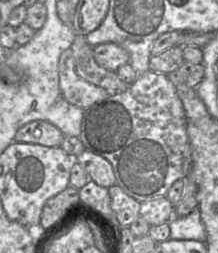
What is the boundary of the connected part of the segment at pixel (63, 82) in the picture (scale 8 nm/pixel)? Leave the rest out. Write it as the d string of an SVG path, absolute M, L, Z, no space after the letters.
M71 48L60 55L59 86L65 100L82 110L110 96L105 89L85 81L76 74Z

